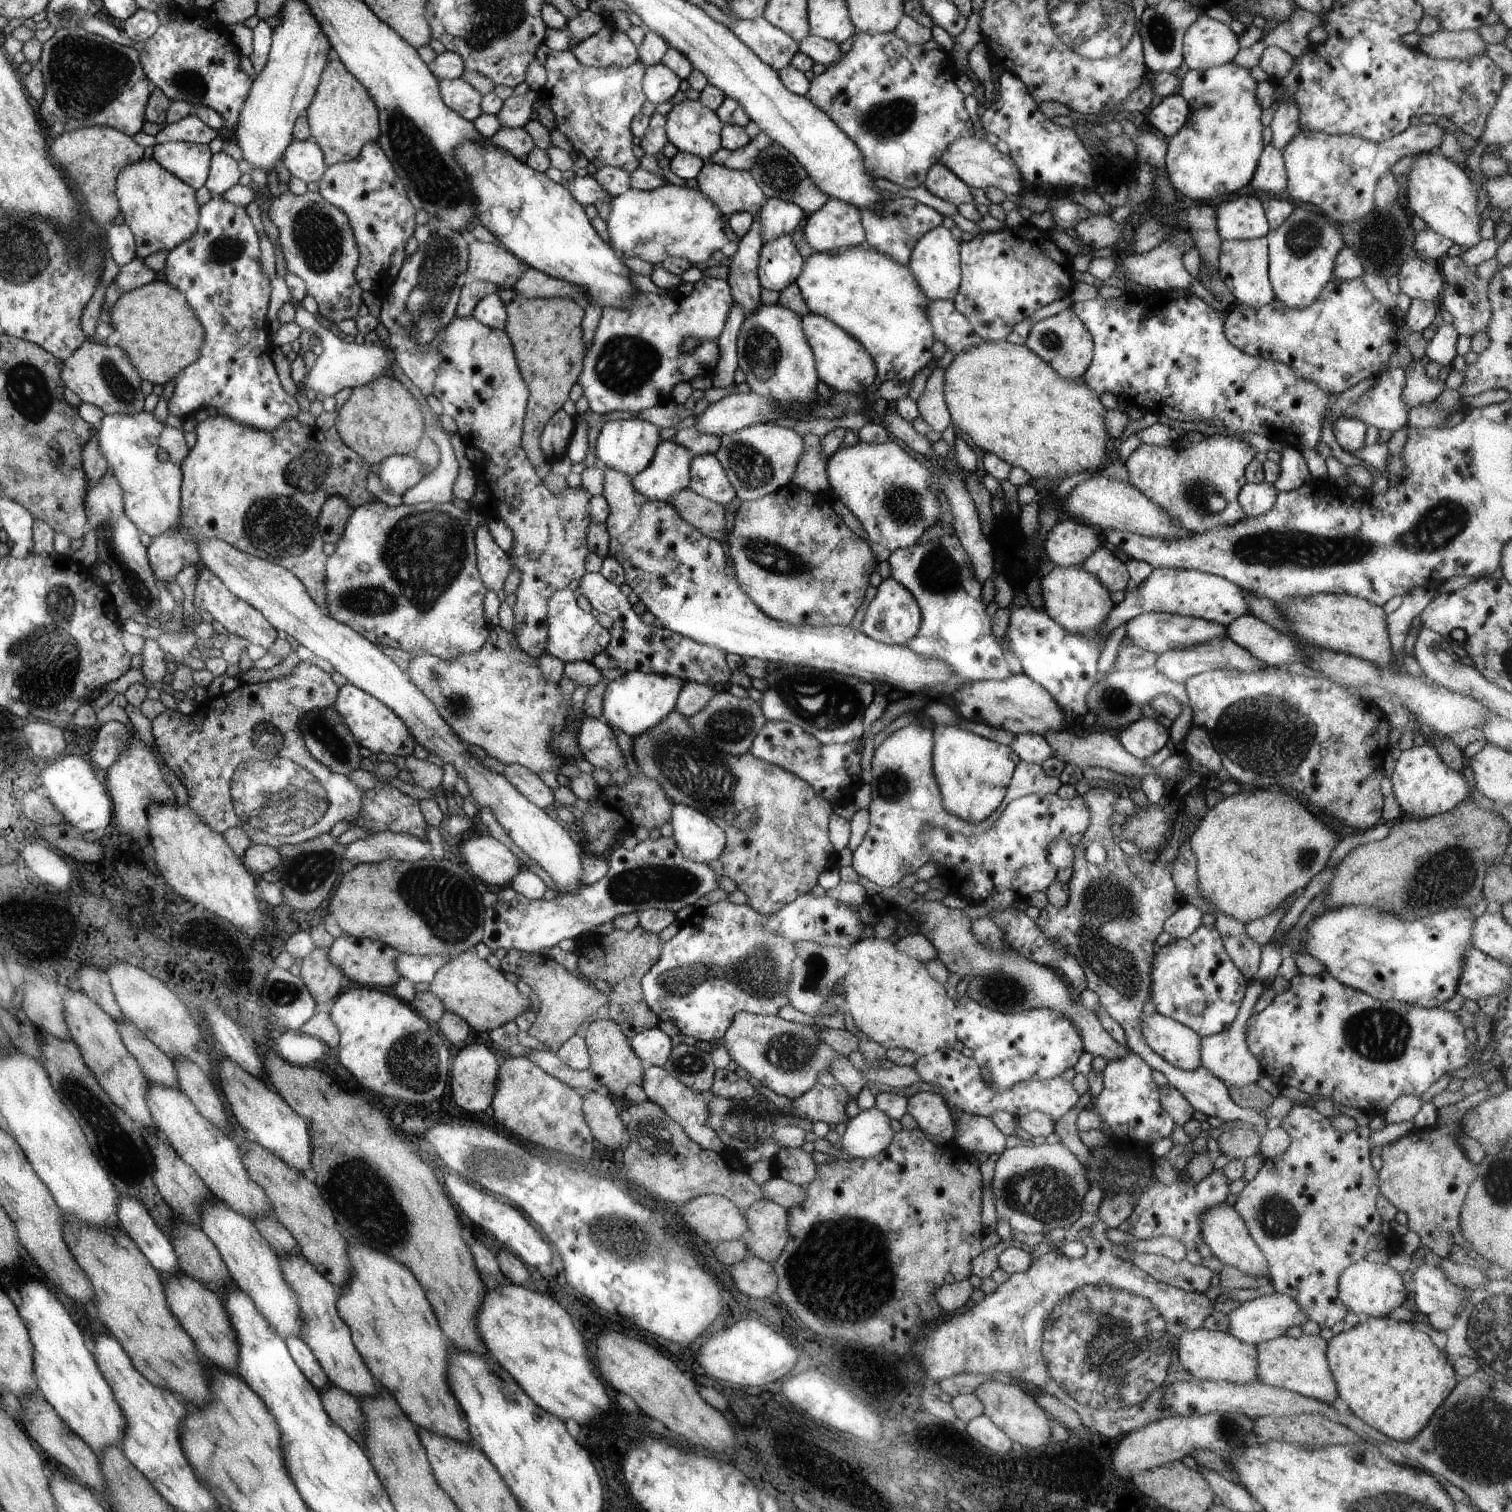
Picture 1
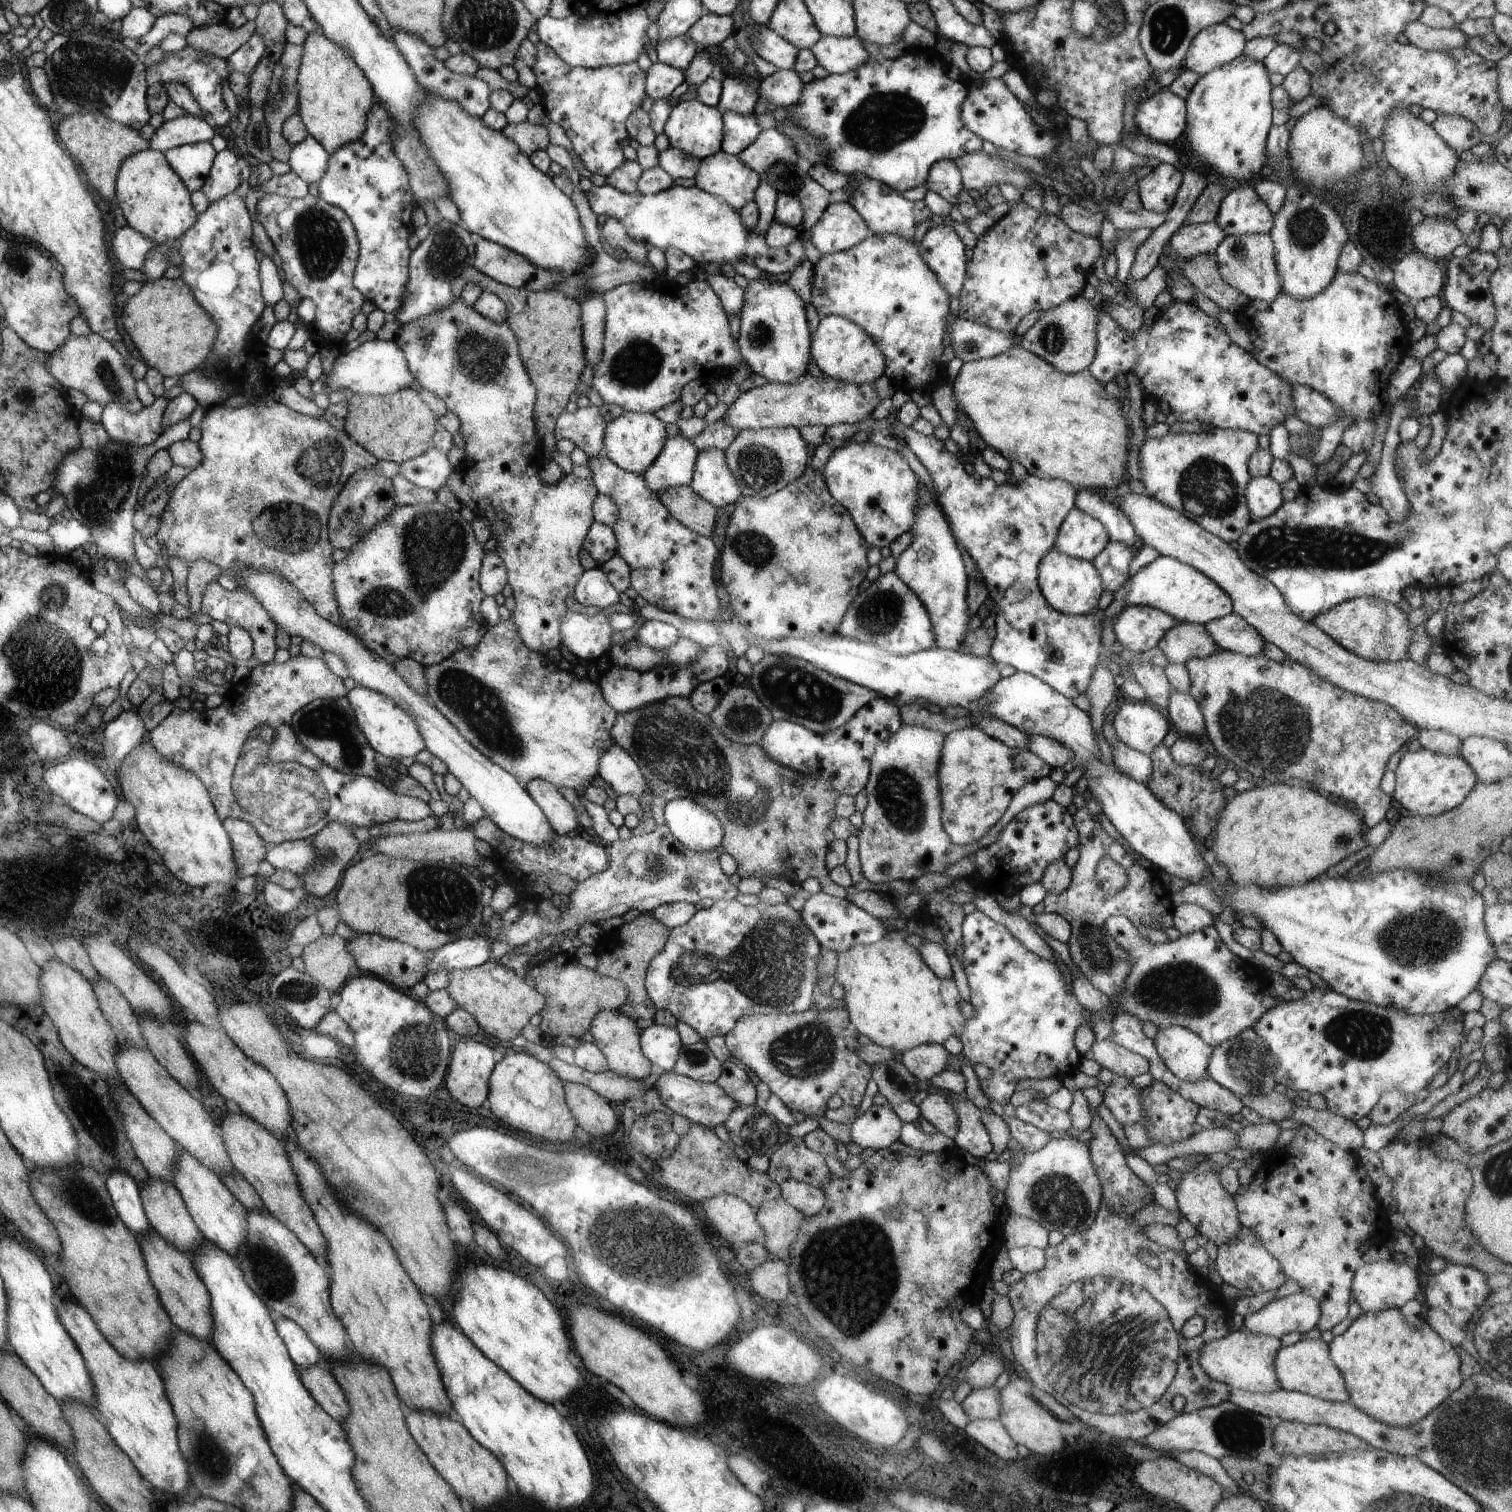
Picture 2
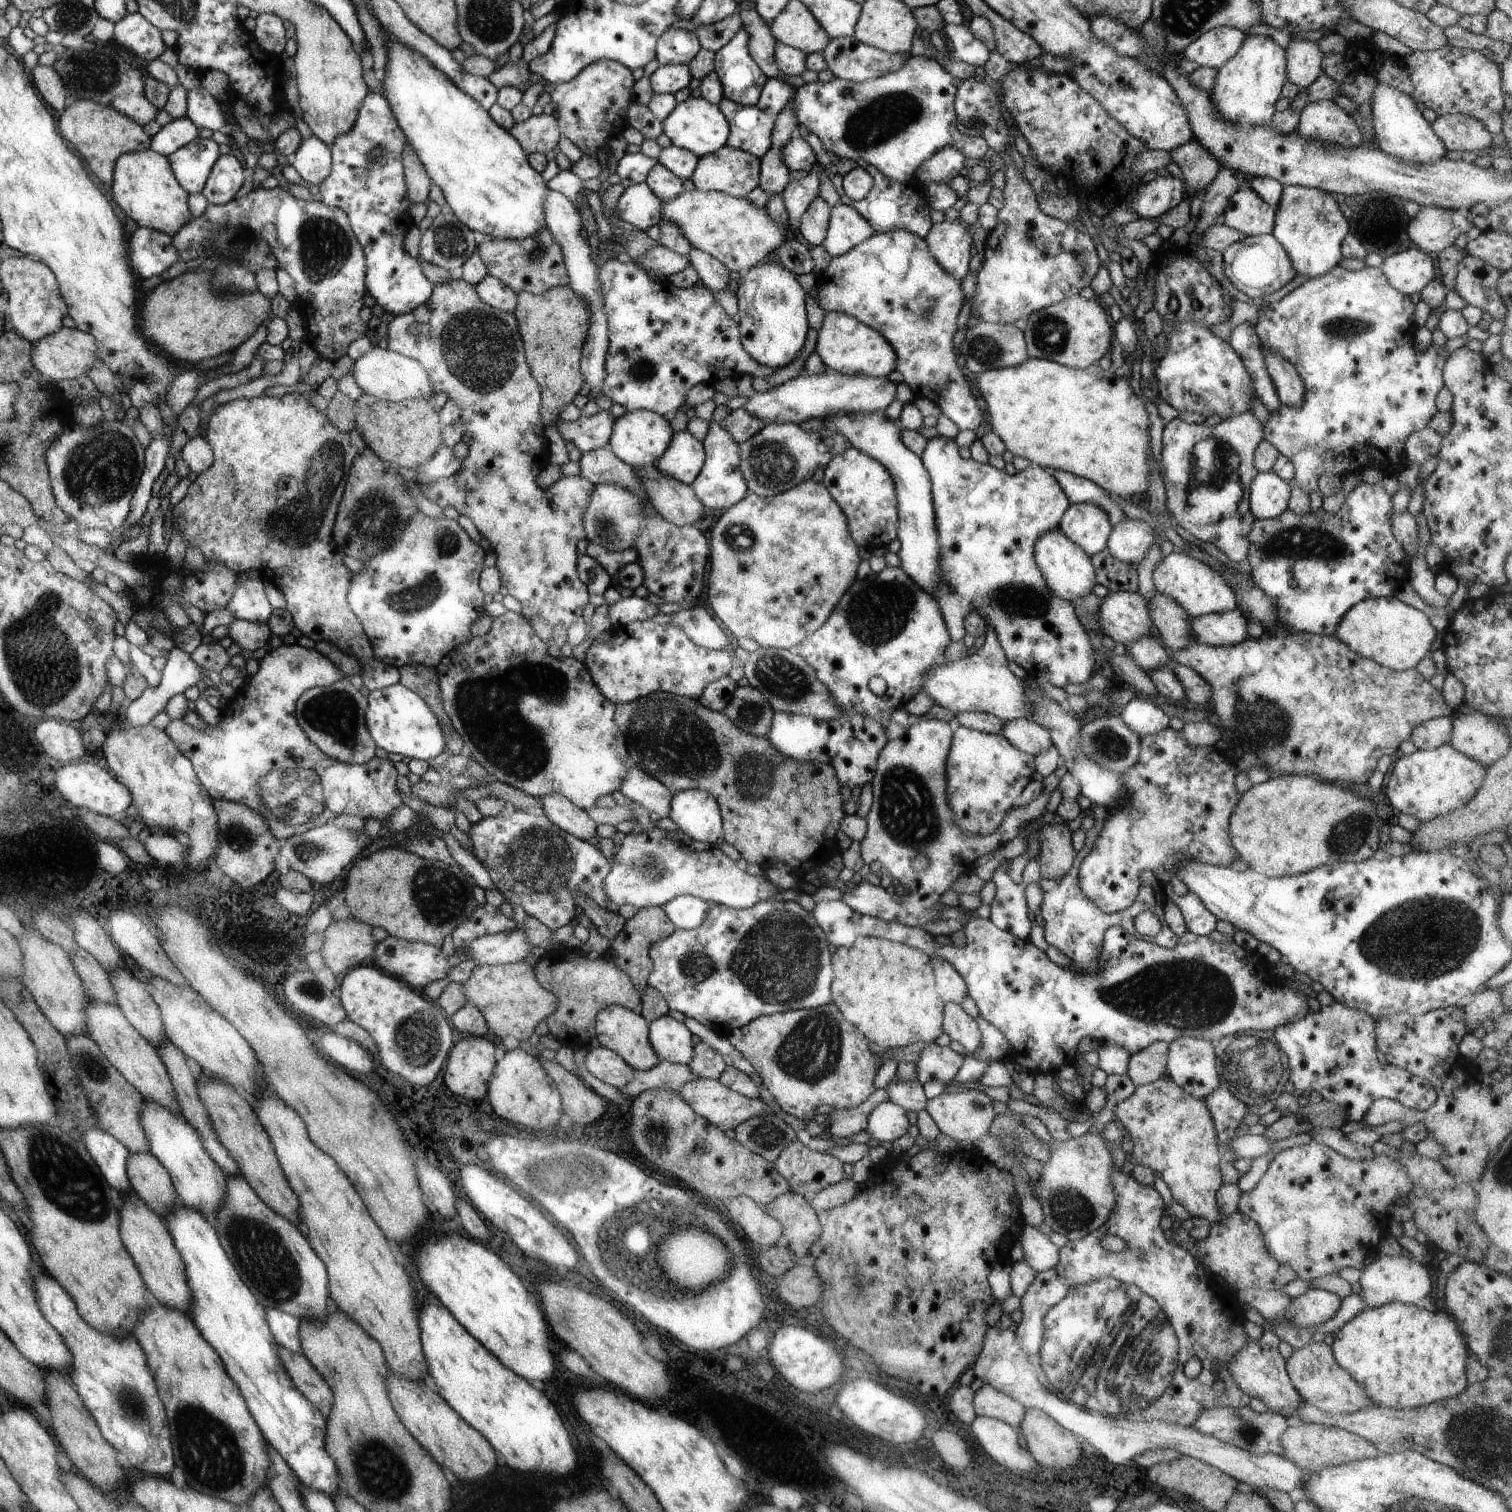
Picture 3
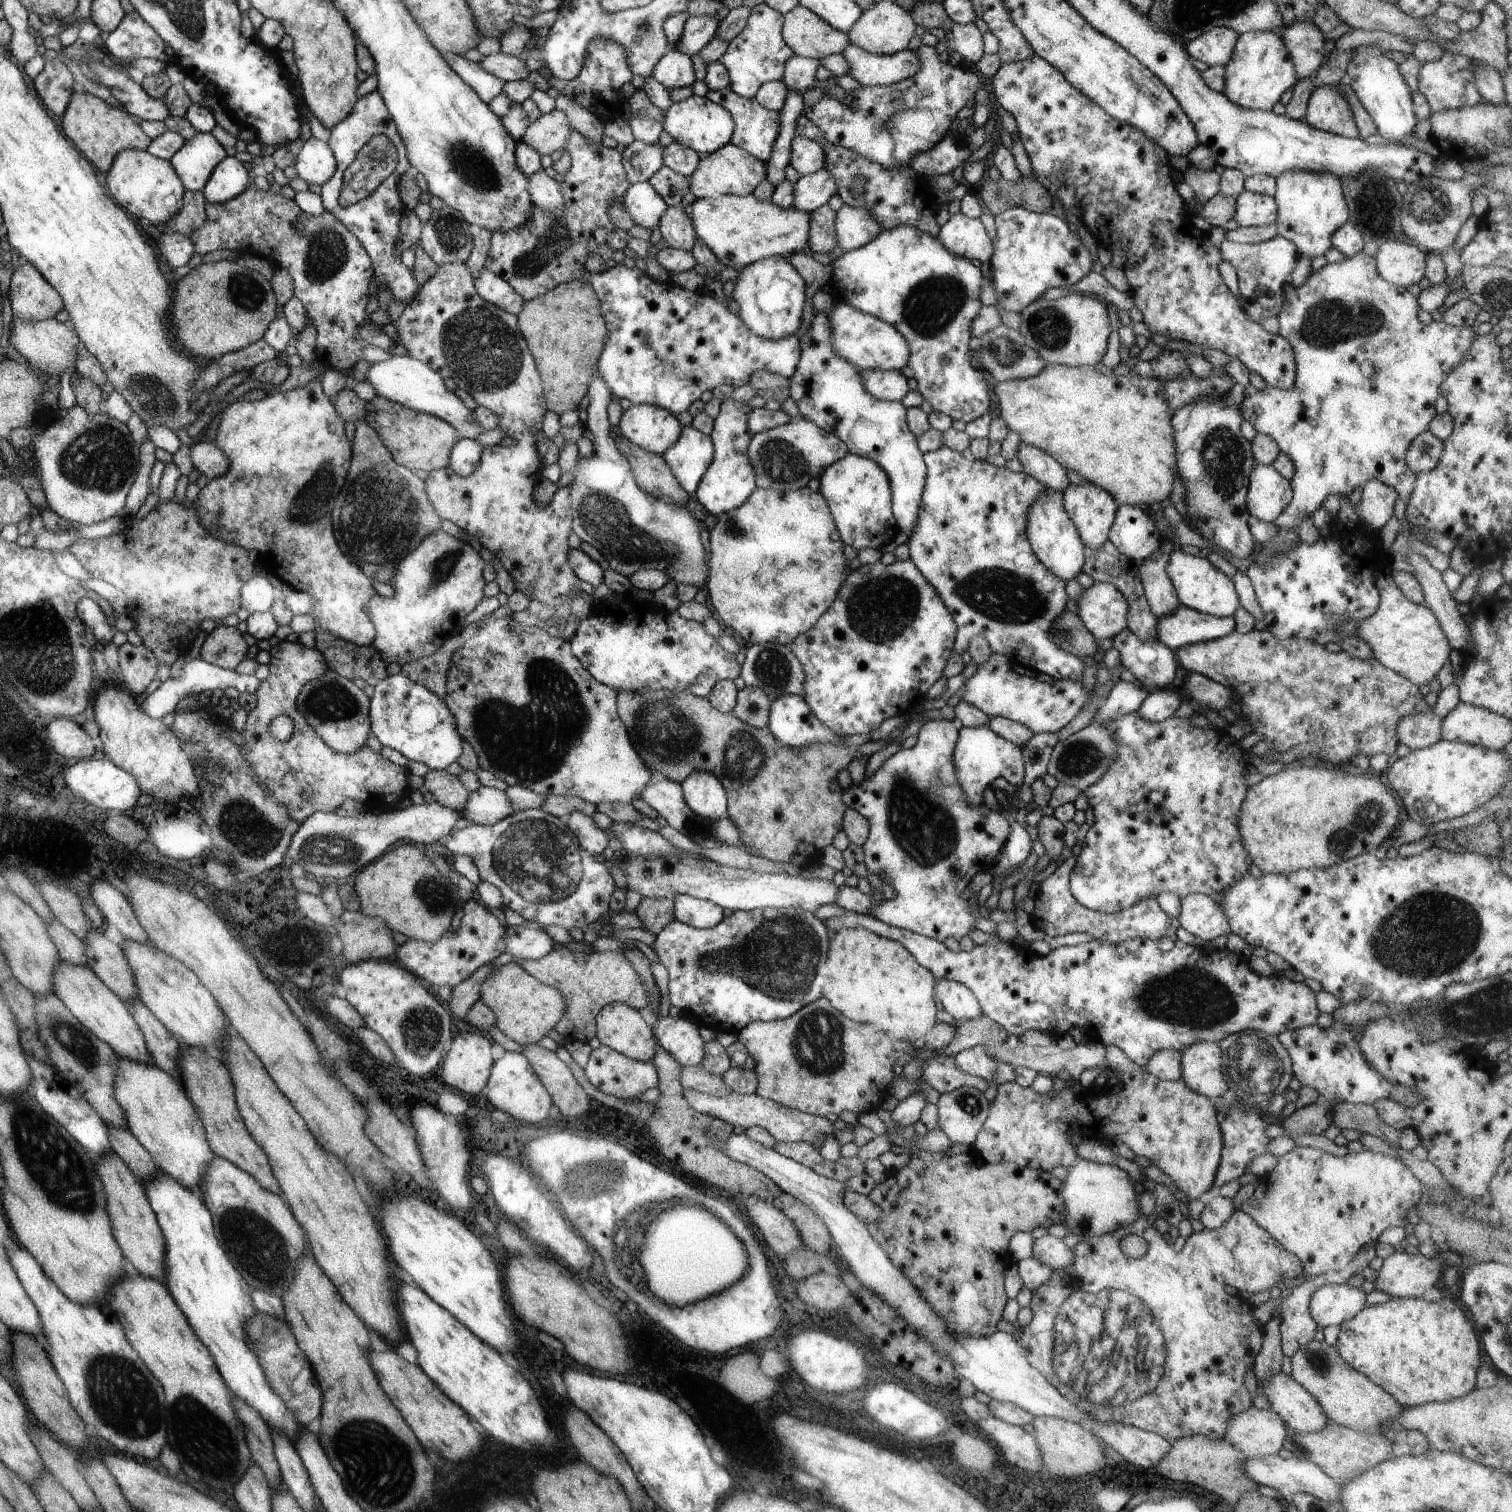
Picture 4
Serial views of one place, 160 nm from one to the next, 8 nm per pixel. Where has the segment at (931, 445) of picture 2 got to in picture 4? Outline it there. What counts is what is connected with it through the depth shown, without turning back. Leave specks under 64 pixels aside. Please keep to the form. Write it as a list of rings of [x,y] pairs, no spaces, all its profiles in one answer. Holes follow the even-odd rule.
[[[940,446],[923,454],[926,466],[926,486],[918,514],[916,532],[909,538],[910,558],[927,582],[938,592],[957,626],[954,653],[963,655],[974,636],[986,638],[990,651],[1002,654],[1013,665],[1024,666],[1036,674],[1046,674],[1055,680],[1081,680],[1086,667],[1076,654],[1070,654],[1050,640],[1054,618],[1067,609],[1065,582],[1054,576],[1036,558],[1027,542],[1026,526],[1030,506],[1048,488],[1025,472],[1012,472],[987,460],[966,460],[957,450]]]

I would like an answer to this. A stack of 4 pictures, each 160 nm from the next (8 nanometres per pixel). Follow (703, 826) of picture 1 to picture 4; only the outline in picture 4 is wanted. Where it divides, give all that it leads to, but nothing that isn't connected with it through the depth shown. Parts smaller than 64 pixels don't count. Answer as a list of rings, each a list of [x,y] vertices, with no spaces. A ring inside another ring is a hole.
[[[695,772],[681,782],[681,786],[684,802],[694,814],[708,820],[720,820],[727,816],[727,790],[712,772]]]

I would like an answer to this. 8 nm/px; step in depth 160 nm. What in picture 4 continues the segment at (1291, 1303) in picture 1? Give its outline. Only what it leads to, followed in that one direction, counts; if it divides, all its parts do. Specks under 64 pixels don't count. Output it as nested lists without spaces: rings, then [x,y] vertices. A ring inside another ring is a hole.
[[[1348,1282],[1321,1286],[1312,1294],[1308,1306],[1310,1316],[1322,1330],[1328,1326],[1341,1326],[1365,1307],[1366,1292]]]

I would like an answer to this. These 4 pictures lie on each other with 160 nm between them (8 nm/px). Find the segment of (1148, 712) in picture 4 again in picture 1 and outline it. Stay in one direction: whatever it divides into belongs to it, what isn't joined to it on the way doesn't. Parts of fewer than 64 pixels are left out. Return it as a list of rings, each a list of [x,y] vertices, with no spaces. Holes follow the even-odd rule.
[[[1140,718],[1136,722],[1132,722],[1129,726],[1126,726],[1124,730],[1120,730],[1116,734],[1117,742],[1128,752],[1131,756],[1134,756],[1137,760],[1144,760],[1153,757],[1160,752],[1165,746],[1171,746],[1170,730],[1164,728],[1154,718]]]

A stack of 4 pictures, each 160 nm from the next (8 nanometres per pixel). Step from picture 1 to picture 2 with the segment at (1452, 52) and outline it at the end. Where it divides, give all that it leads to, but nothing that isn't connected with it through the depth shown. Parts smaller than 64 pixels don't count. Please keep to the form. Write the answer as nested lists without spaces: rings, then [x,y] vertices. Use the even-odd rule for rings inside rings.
[[[1419,20],[1406,22],[1404,36],[1409,45],[1426,50],[1426,52],[1450,52],[1456,48],[1466,47],[1468,36],[1457,28],[1436,29],[1420,24]]]

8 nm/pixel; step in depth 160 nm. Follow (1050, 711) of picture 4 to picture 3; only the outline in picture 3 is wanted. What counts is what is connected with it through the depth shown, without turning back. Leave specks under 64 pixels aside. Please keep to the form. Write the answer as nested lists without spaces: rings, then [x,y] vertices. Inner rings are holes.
[[[986,624],[986,637],[979,644],[976,653],[948,662],[944,660],[940,666],[932,666],[926,670],[924,686],[920,692],[927,693],[936,705],[951,710],[954,713],[976,712],[987,713],[1004,721],[1018,718],[1032,719],[1032,706],[1030,694],[1024,679],[1018,678],[1008,668],[1008,660],[998,641],[998,635],[992,626]]]

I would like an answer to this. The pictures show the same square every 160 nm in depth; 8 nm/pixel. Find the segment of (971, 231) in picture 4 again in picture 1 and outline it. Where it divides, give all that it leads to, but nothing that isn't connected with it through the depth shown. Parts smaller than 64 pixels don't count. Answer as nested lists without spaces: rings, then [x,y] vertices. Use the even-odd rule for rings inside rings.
[[[938,224],[937,227],[932,228],[916,242],[916,247],[912,250],[908,266],[927,298],[930,298],[932,301],[936,299],[953,301],[959,292],[962,279],[960,270],[960,240],[956,240],[952,236],[951,230]]]

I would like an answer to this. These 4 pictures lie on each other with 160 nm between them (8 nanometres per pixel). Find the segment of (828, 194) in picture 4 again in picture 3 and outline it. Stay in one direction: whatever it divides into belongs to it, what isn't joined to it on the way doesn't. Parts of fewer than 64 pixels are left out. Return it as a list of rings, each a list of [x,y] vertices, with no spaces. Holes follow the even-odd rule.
[[[817,169],[806,174],[804,178],[798,181],[790,180],[784,188],[782,200],[789,216],[790,226],[798,228],[802,216],[808,210],[808,206],[820,195],[820,176]]]

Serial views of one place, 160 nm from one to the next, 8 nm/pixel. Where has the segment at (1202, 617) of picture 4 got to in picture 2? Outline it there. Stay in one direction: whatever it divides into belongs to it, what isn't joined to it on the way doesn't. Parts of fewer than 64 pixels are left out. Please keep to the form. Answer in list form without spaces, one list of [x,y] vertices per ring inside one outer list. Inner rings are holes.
[[[1232,613],[1220,620],[1212,620],[1205,628],[1220,649],[1250,657],[1264,654],[1266,638],[1238,614]]]

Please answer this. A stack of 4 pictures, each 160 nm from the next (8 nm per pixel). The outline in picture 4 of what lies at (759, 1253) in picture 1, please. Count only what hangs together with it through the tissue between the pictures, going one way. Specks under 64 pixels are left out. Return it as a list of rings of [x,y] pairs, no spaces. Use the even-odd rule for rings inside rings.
[[[781,1193],[772,1204],[796,1225],[806,1247],[821,1256],[833,1248],[828,1227],[820,1216],[803,1202],[796,1200],[791,1194]]]

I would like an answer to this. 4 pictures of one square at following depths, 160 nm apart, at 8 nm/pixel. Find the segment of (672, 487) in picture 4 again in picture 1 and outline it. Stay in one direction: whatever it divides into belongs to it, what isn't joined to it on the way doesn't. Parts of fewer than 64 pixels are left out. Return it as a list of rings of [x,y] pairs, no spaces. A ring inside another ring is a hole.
[[[689,487],[680,490],[669,500],[676,512],[692,527],[700,530],[707,538],[726,543],[730,540],[730,534],[726,530],[725,509],[719,503],[711,502],[696,494]]]

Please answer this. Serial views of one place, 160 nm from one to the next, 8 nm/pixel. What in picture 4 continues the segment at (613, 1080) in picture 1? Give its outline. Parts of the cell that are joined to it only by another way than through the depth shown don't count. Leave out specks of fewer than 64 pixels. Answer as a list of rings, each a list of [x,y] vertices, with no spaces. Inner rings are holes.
[[[619,1002],[606,1005],[595,1022],[602,1045],[637,1061],[652,1061],[655,1057],[658,1042],[653,1028],[636,1007]]]

